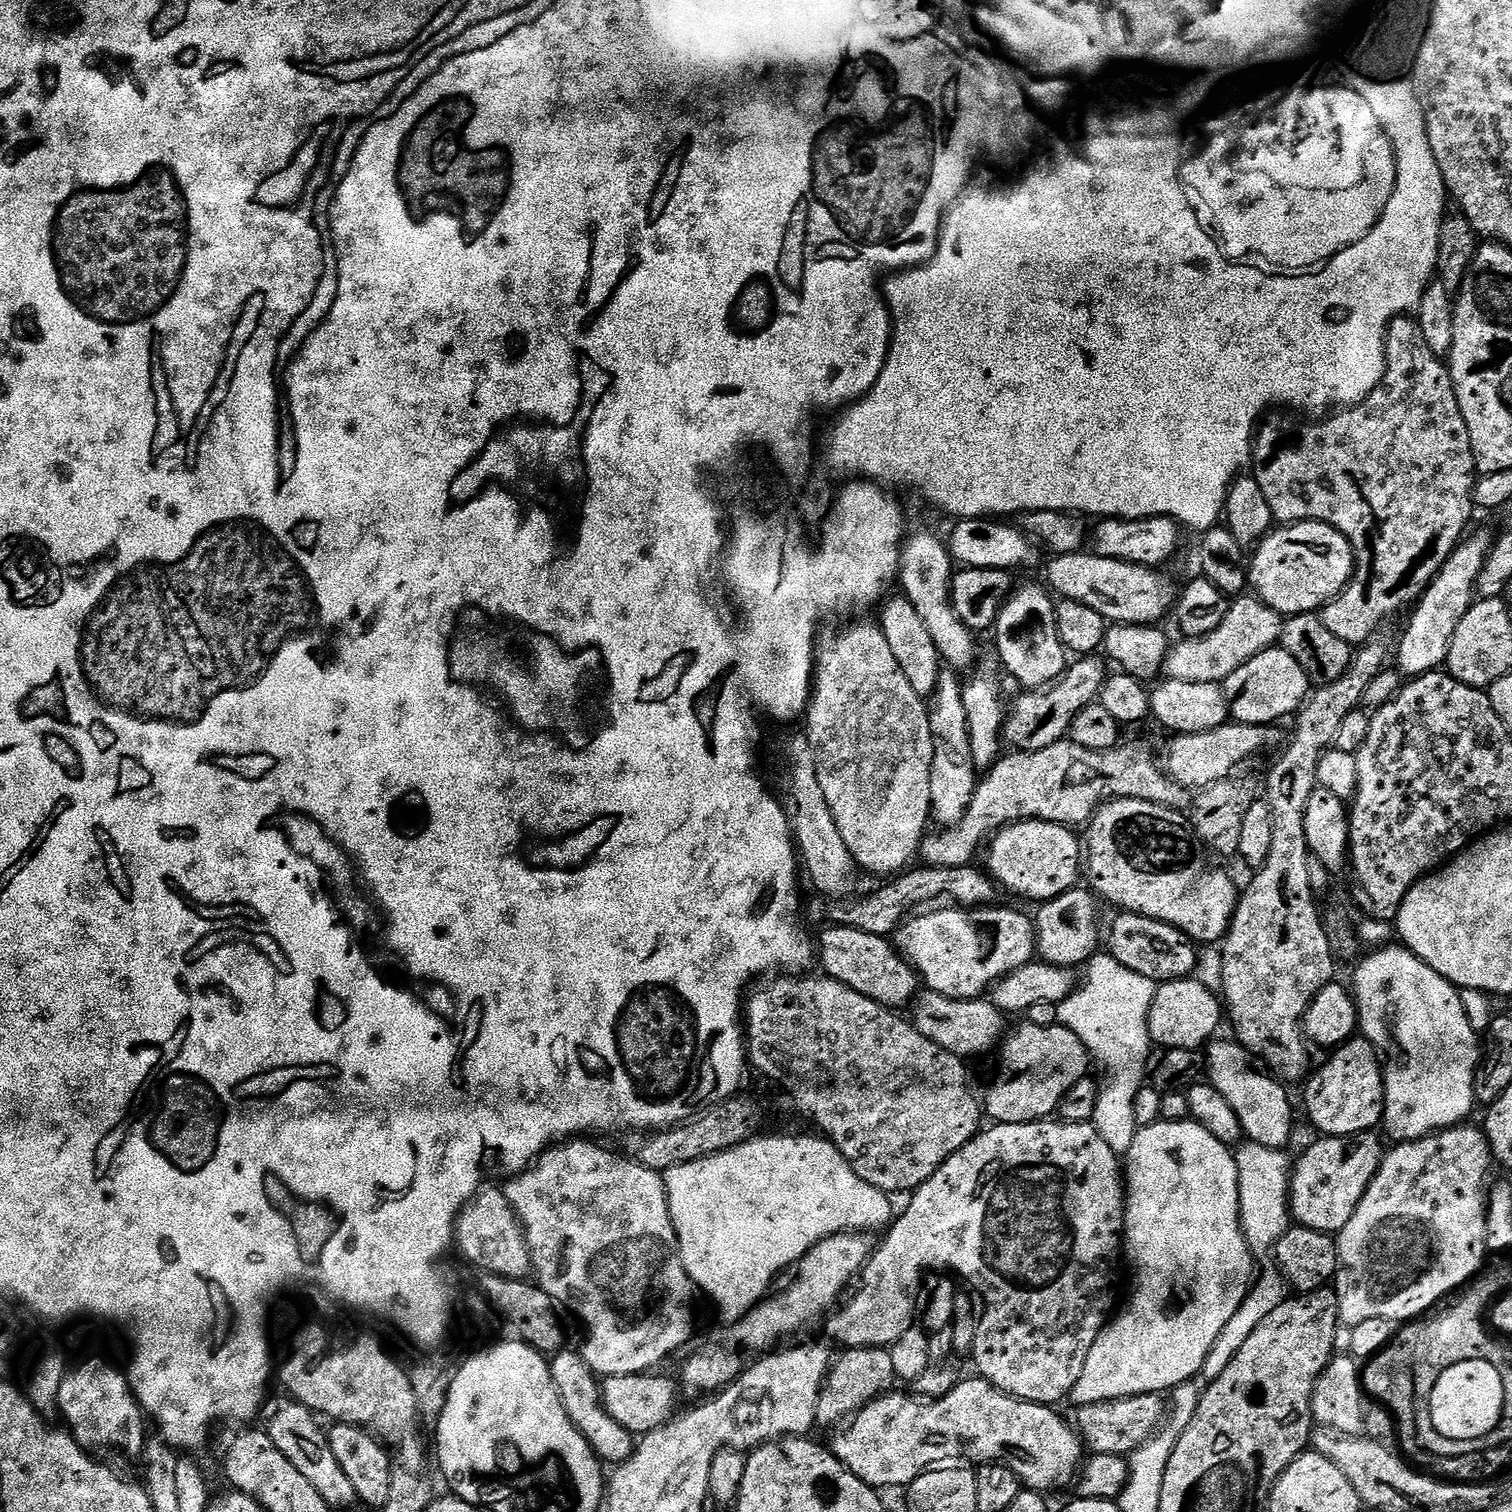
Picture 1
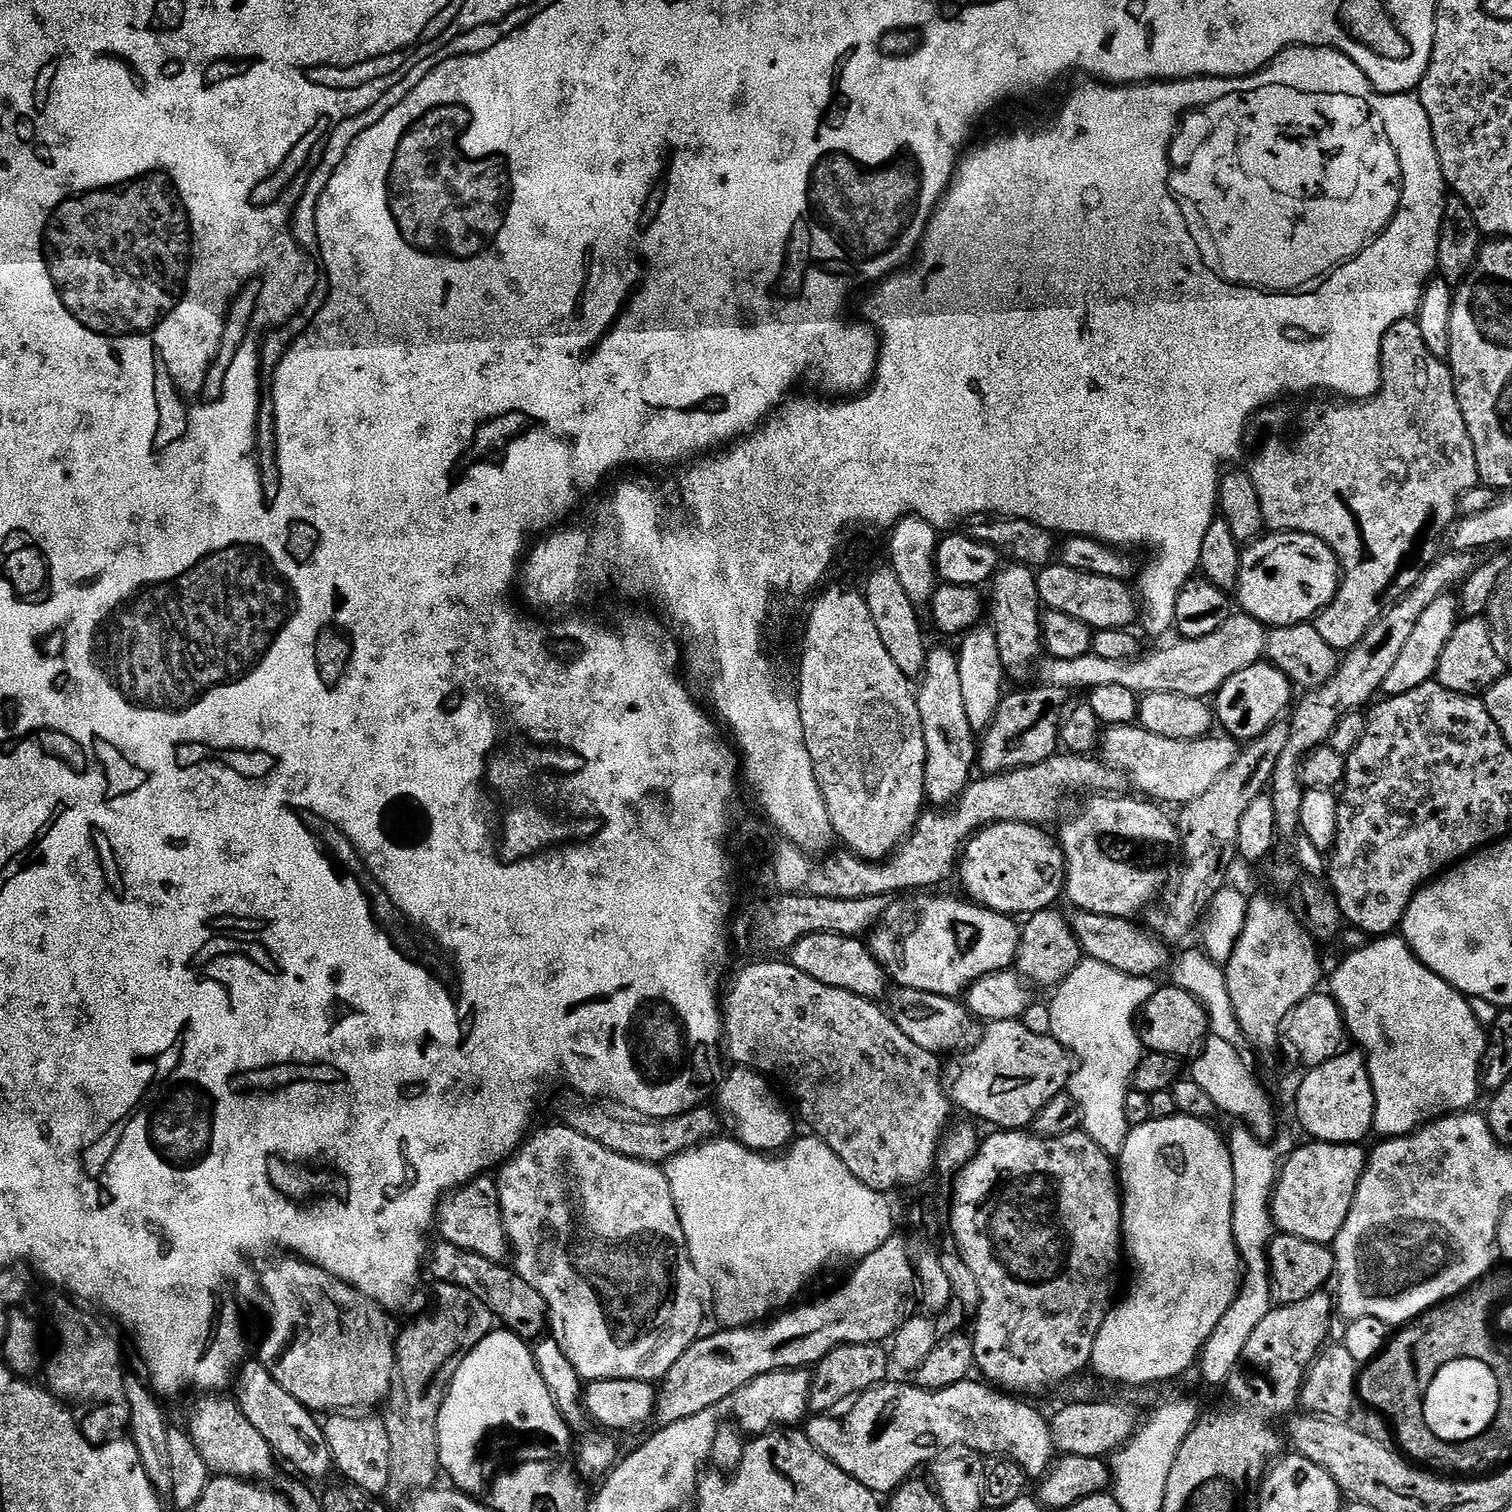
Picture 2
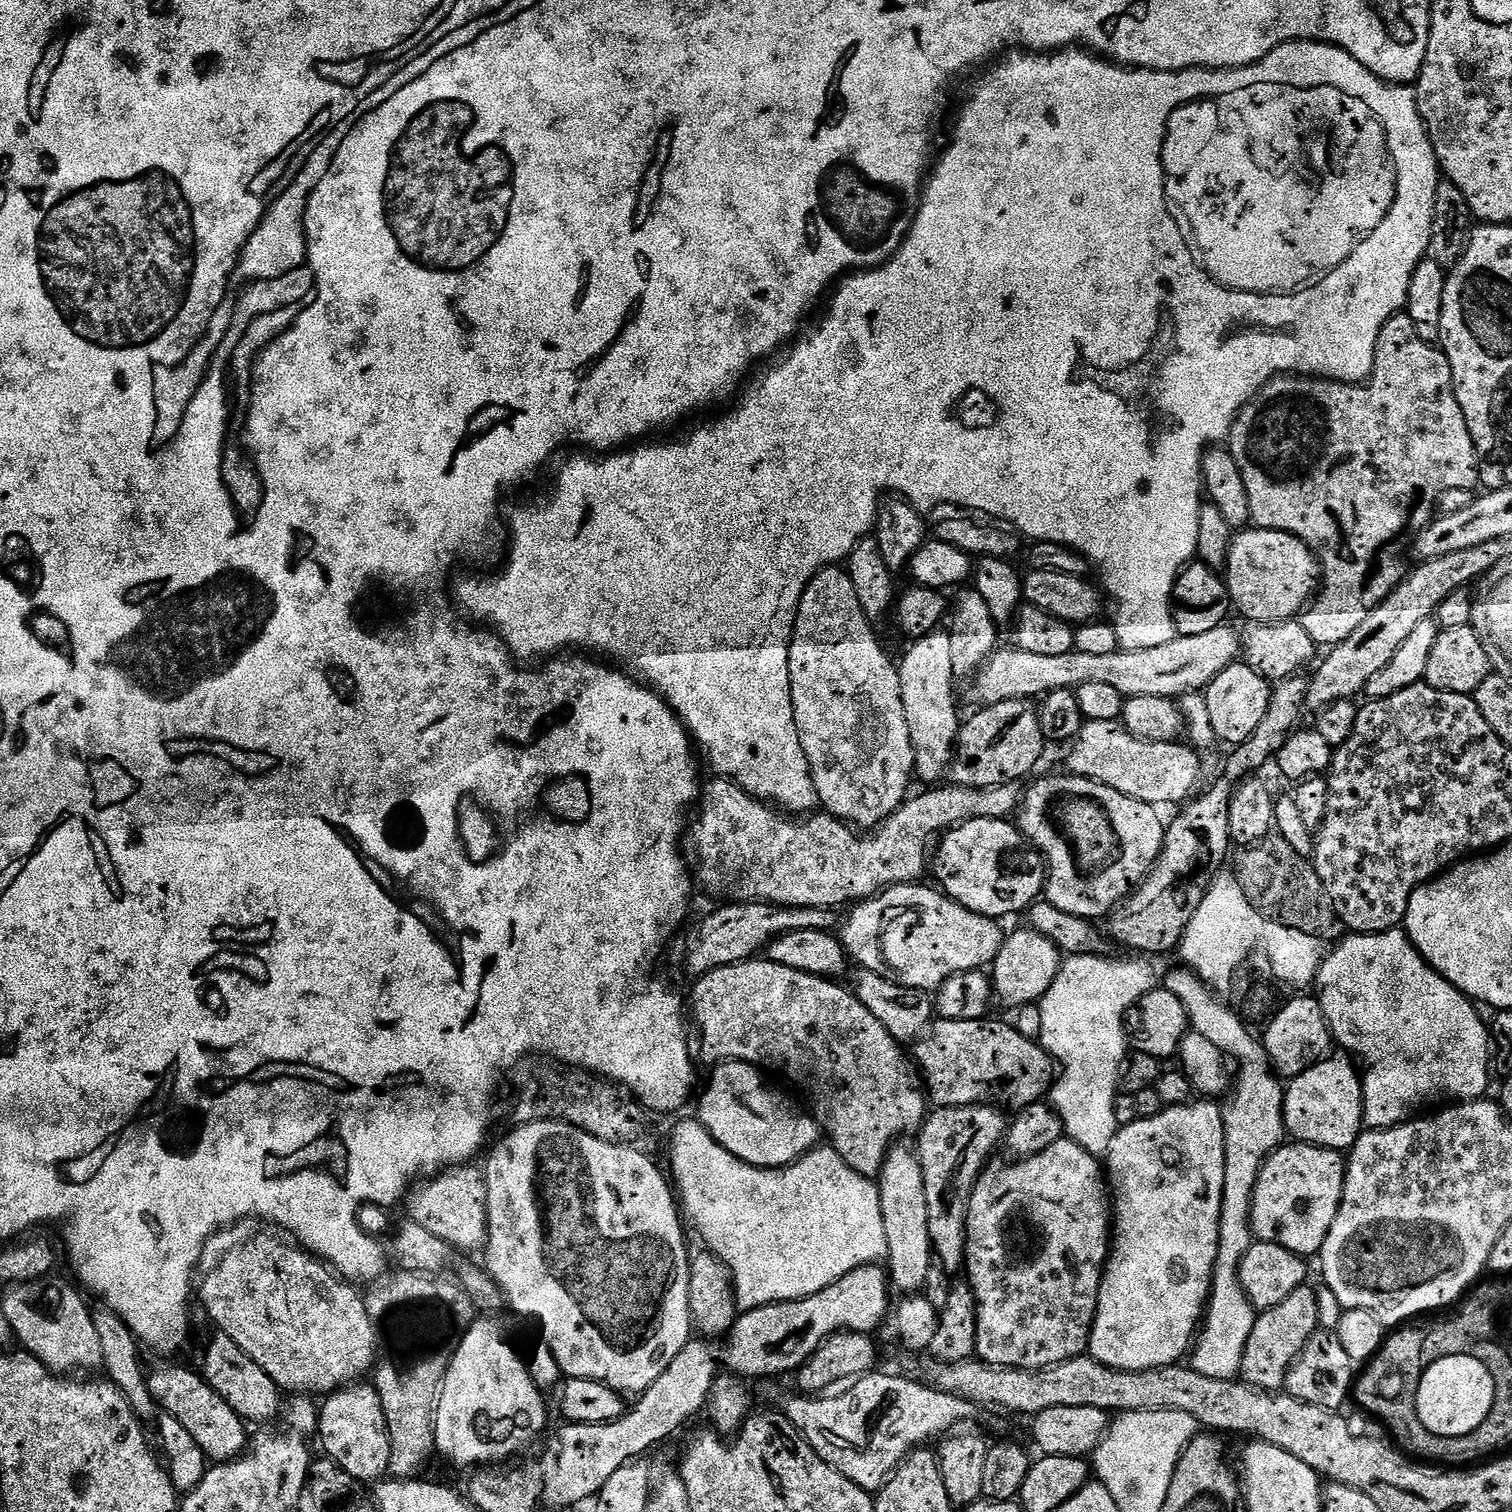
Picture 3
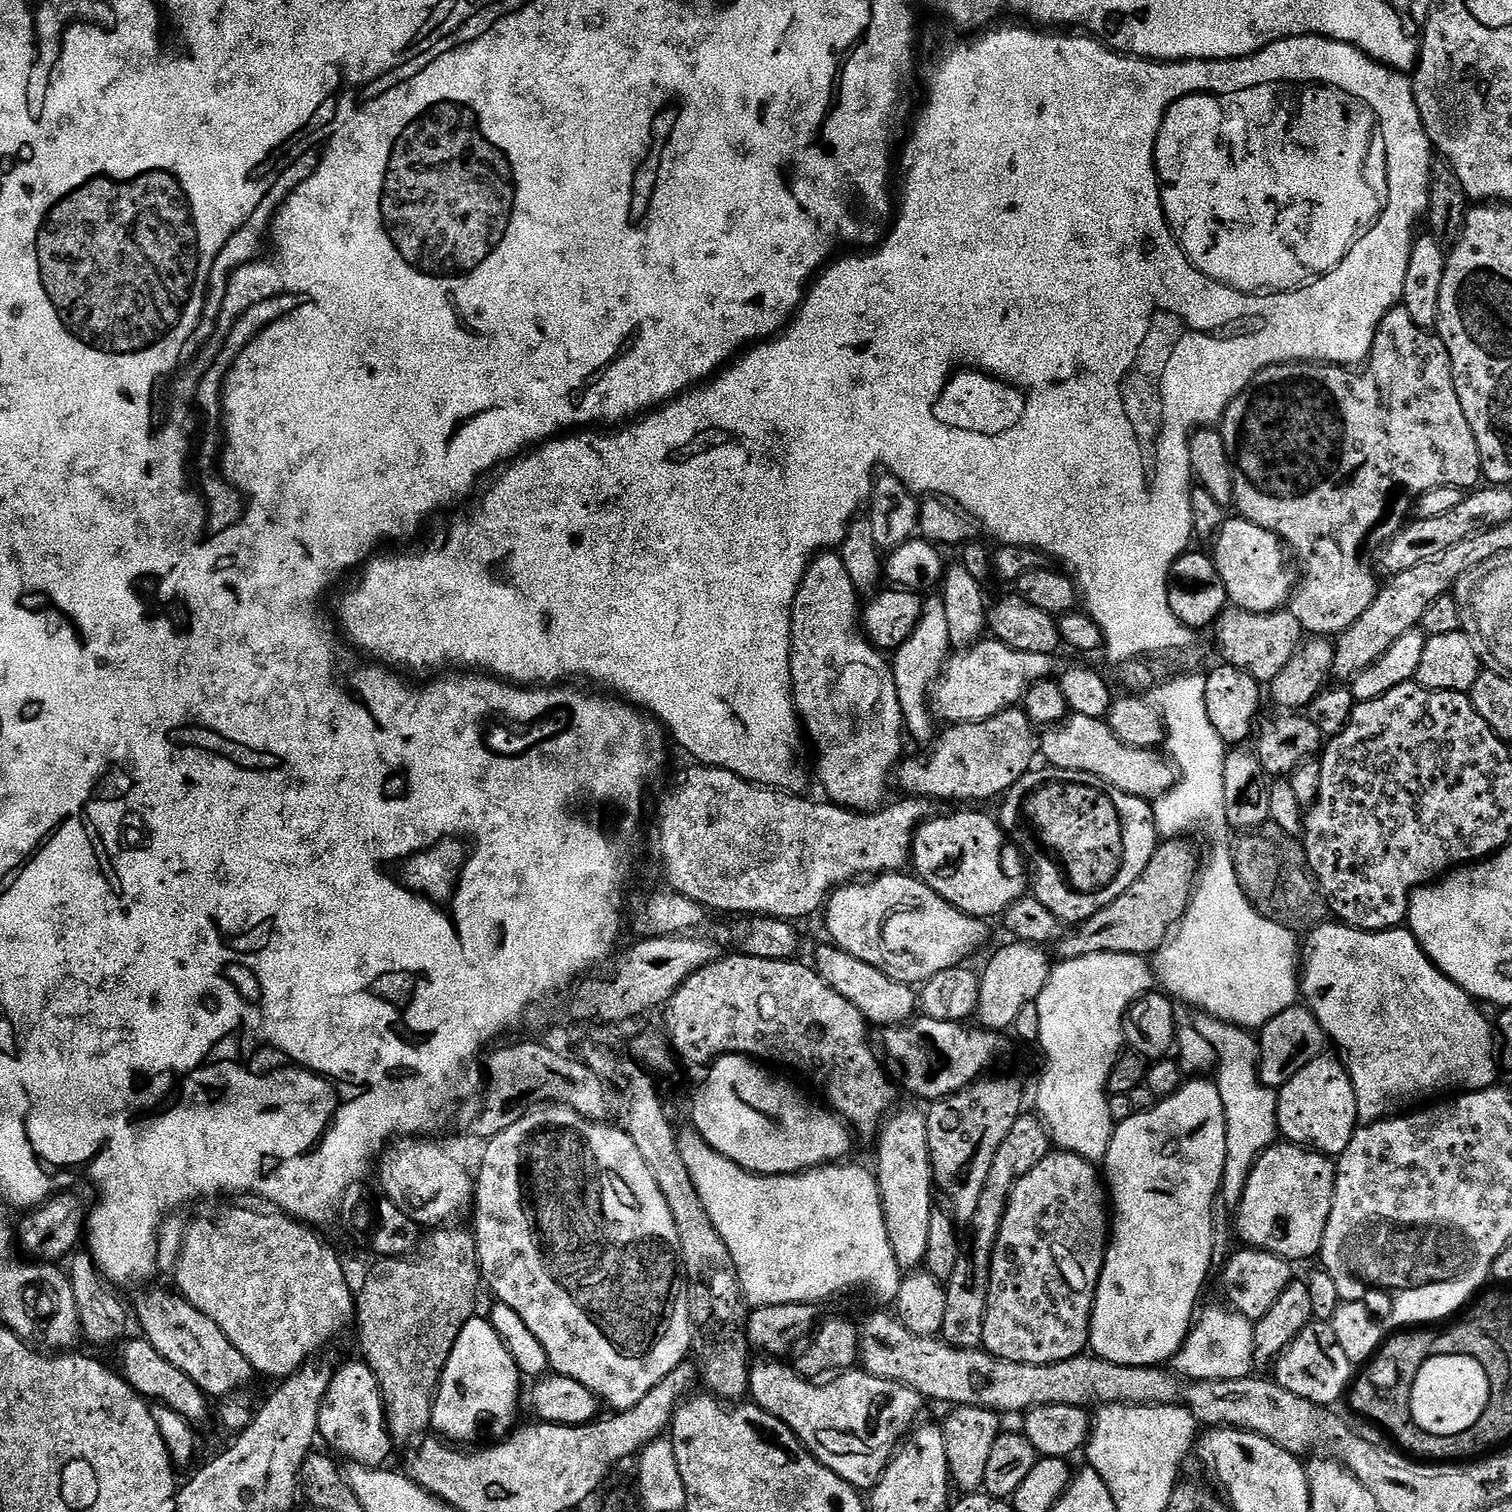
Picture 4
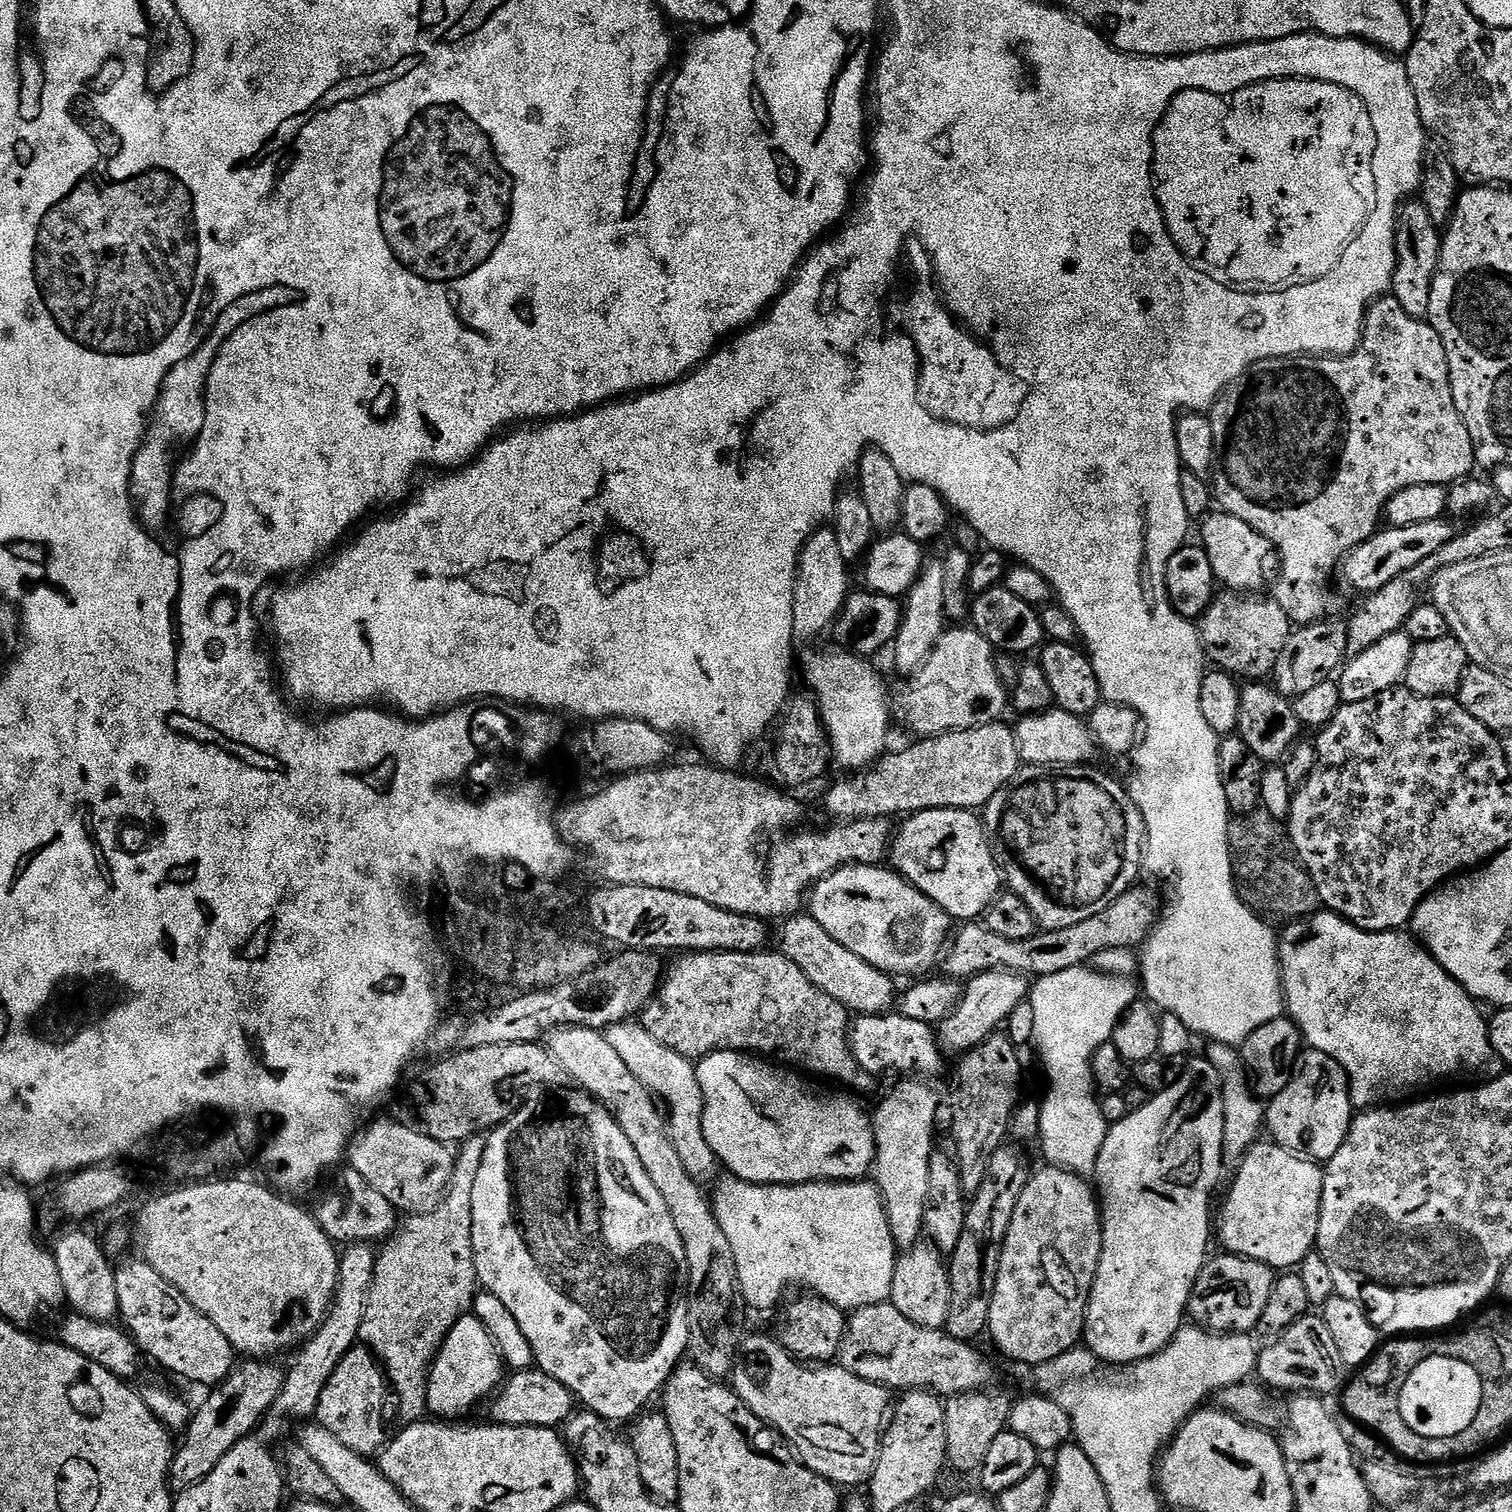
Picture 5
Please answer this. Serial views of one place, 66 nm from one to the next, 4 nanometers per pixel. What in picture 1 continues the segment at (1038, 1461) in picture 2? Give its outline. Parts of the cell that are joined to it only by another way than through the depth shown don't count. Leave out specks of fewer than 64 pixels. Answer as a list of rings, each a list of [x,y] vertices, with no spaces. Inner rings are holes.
[[[961,1379],[953,1389],[940,1399],[921,1402],[911,1395],[889,1391],[871,1400],[865,1408],[851,1417],[850,1423],[843,1430],[837,1431],[830,1443],[833,1456],[840,1459],[849,1472],[877,1490],[900,1488],[912,1483],[929,1471],[933,1466],[952,1462],[955,1456],[965,1456],[965,1461],[981,1464],[1001,1464],[1011,1470],[1020,1479],[1025,1489],[1049,1494],[1055,1488],[1064,1488],[1077,1479],[1078,1469],[1086,1456],[1086,1449],[1071,1423],[1060,1420],[1057,1409],[1042,1404],[1028,1404],[1025,1400],[1015,1400],[997,1392],[987,1380]]]

